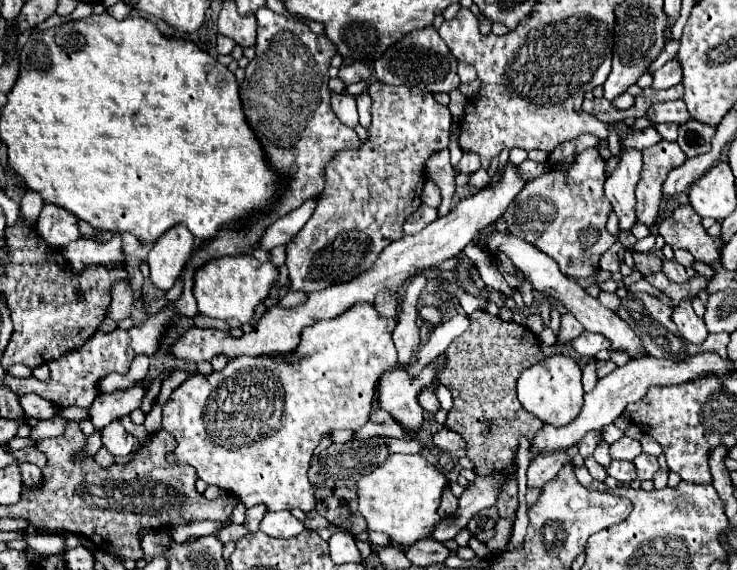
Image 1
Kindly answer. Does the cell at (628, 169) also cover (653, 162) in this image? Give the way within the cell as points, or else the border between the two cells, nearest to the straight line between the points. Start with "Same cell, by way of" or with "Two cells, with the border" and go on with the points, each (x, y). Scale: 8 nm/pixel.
Two cells, with the border (637, 223), (635, 217), (635, 189), (638, 185), (638, 182), (640, 181), (643, 166), (643, 156), (641, 151)

